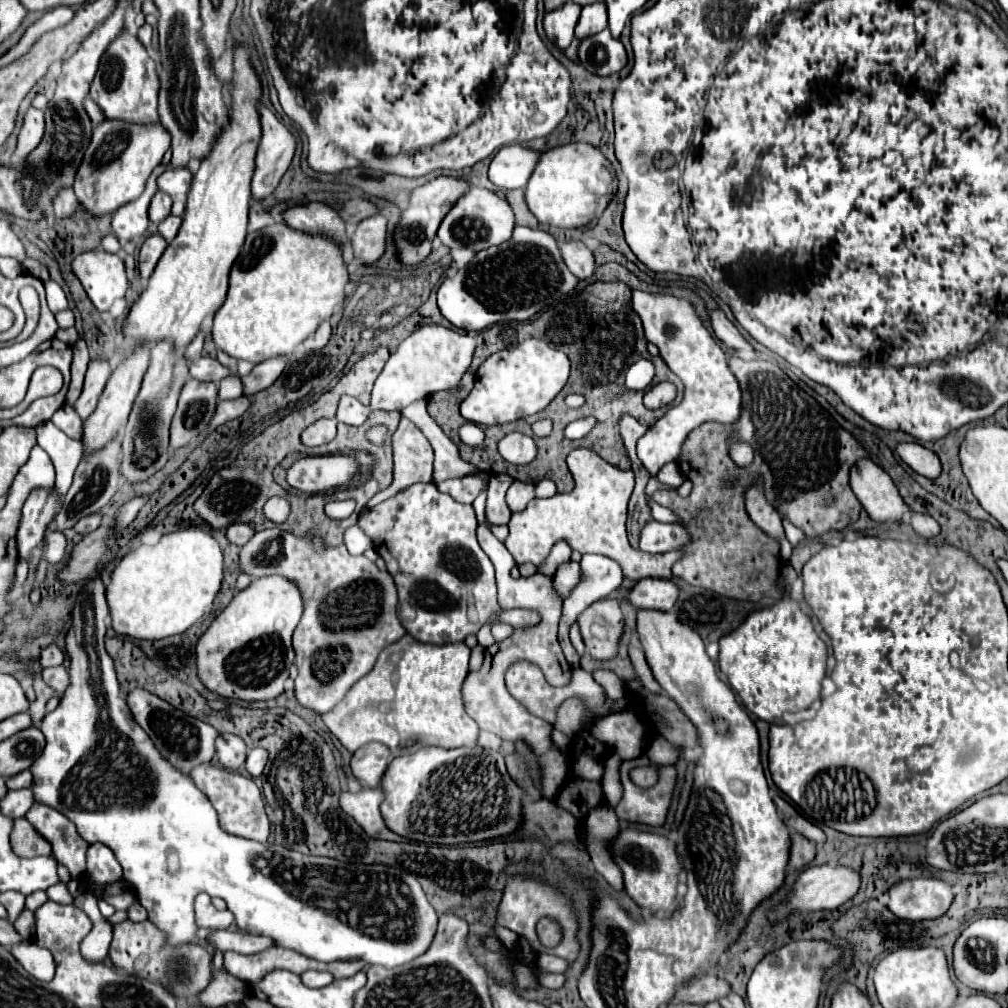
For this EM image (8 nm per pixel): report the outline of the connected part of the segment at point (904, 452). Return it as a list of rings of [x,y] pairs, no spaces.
[[[901,441],[901,443],[897,443],[895,451],[915,473],[919,473],[923,477],[931,479],[941,473],[941,463],[939,463],[937,455],[915,441]]]

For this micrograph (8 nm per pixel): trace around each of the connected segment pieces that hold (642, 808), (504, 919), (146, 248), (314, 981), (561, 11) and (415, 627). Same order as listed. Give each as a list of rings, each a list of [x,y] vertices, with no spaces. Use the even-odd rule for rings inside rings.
[[[637,757],[631,761],[625,761],[621,765],[621,783],[623,783],[623,799],[615,807],[619,811],[619,819],[629,821],[629,823],[645,823],[651,827],[663,825],[671,793],[673,793],[673,783],[675,783],[675,769],[663,769],[663,777],[649,789],[643,789],[635,785],[629,777],[633,767],[647,767],[651,761],[647,757]]]
[[[513,877],[507,887],[505,887],[505,893],[503,893],[503,899],[501,899],[501,905],[499,905],[499,915],[497,915],[497,921],[499,925],[505,925],[509,927],[511,931],[515,931],[517,935],[523,935],[529,939],[533,951],[539,955],[539,953],[551,953],[551,955],[557,955],[557,957],[563,957],[567,961],[573,961],[577,957],[577,951],[579,951],[579,945],[575,941],[575,915],[573,915],[573,909],[569,905],[569,901],[557,893],[553,893],[551,887],[535,881],[535,879],[521,879],[521,877]],[[543,917],[551,917],[555,919],[559,925],[561,925],[561,933],[563,933],[563,939],[559,941],[559,945],[555,947],[545,947],[541,941],[539,941],[539,935],[537,935],[537,923],[539,919]]]
[[[151,235],[145,239],[141,253],[139,253],[139,273],[141,273],[143,283],[151,277],[151,273],[159,261],[159,257],[163,255],[165,247],[167,247],[167,241],[161,239],[161,235]]]
[[[307,971],[301,975],[301,979],[307,987],[325,987],[325,985],[333,983],[333,975],[321,973],[321,971]]]
[[[567,1],[561,7],[545,13],[545,19],[543,19],[545,33],[561,49],[565,49],[573,41],[573,37],[575,37],[573,31],[575,31],[579,13],[581,13],[581,7],[577,3],[573,3],[573,1]]]
[[[415,483],[409,491],[401,491],[387,503],[369,509],[369,513],[359,517],[359,527],[373,539],[375,551],[385,559],[387,571],[399,589],[399,619],[417,641],[435,645],[459,643],[469,635],[477,635],[485,623],[499,623],[503,609],[497,601],[495,569],[477,543],[477,519],[471,505],[457,503],[451,495],[441,493],[435,483]]]

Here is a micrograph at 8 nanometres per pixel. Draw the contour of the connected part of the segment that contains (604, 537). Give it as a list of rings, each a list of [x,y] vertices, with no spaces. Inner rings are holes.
[[[575,449],[567,457],[567,465],[575,479],[575,487],[571,493],[553,495],[549,499],[533,499],[529,505],[513,513],[509,521],[509,537],[505,539],[505,547],[517,561],[539,565],[549,555],[551,547],[559,541],[567,541],[571,549],[579,553],[599,553],[621,563],[625,575],[633,581],[641,581],[647,577],[669,579],[673,563],[679,559],[677,551],[651,555],[629,545],[625,533],[627,519],[627,501],[631,497],[635,477],[633,471],[621,471],[601,459],[591,449]]]

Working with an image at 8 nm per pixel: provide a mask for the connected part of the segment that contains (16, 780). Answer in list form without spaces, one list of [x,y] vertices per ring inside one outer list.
[[[29,769],[13,775],[7,779],[9,783],[9,789],[25,789],[25,787],[31,787],[33,785],[33,773]]]

